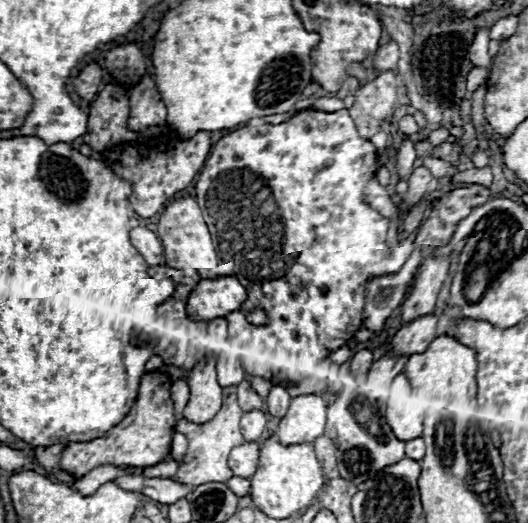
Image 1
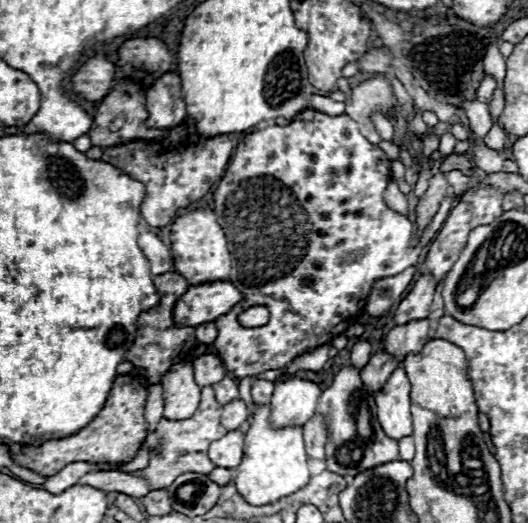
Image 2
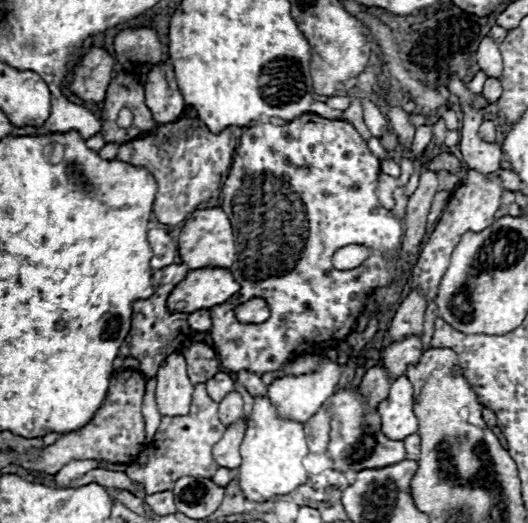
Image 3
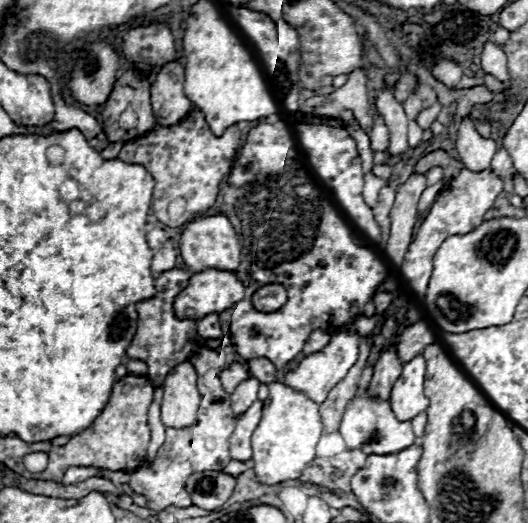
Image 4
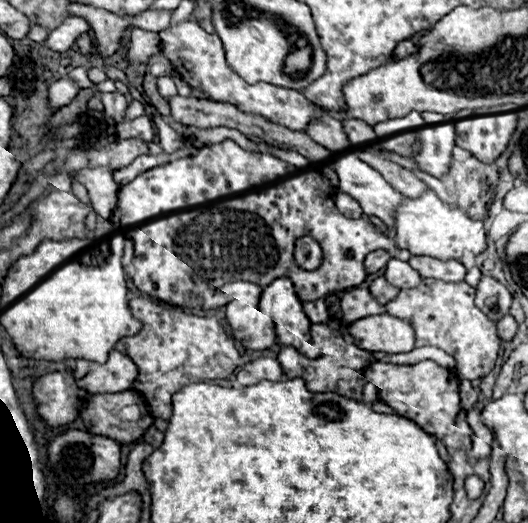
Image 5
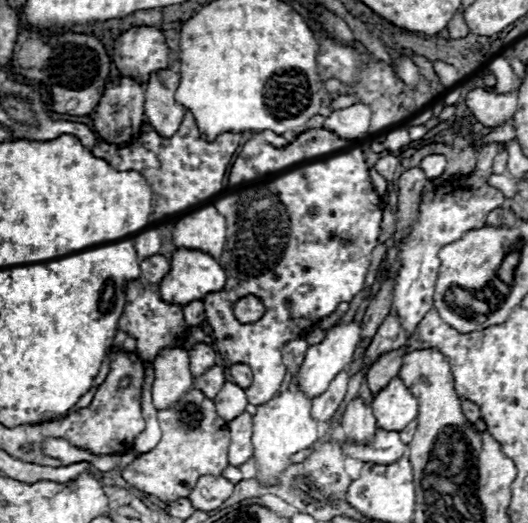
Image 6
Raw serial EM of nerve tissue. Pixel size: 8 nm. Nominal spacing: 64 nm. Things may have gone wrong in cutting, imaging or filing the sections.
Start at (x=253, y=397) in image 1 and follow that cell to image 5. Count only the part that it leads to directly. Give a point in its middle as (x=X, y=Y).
(x=380, y=288)

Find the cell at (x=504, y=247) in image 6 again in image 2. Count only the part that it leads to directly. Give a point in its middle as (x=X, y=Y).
(x=522, y=245)

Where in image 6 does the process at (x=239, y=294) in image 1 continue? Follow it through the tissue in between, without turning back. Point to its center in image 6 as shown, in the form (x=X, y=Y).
(x=193, y=275)

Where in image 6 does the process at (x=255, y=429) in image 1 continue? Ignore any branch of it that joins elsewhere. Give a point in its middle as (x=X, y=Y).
(x=232, y=401)

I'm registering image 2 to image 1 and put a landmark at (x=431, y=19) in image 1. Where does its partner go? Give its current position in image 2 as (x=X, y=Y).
(x=437, y=19)

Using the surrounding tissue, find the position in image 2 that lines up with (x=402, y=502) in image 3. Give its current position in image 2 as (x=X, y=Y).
(x=396, y=505)

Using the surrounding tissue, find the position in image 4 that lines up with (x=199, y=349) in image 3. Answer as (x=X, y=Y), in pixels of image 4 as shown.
(x=212, y=359)

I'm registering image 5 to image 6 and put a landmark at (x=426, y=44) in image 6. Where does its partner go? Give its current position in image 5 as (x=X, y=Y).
(x=26, y=119)

